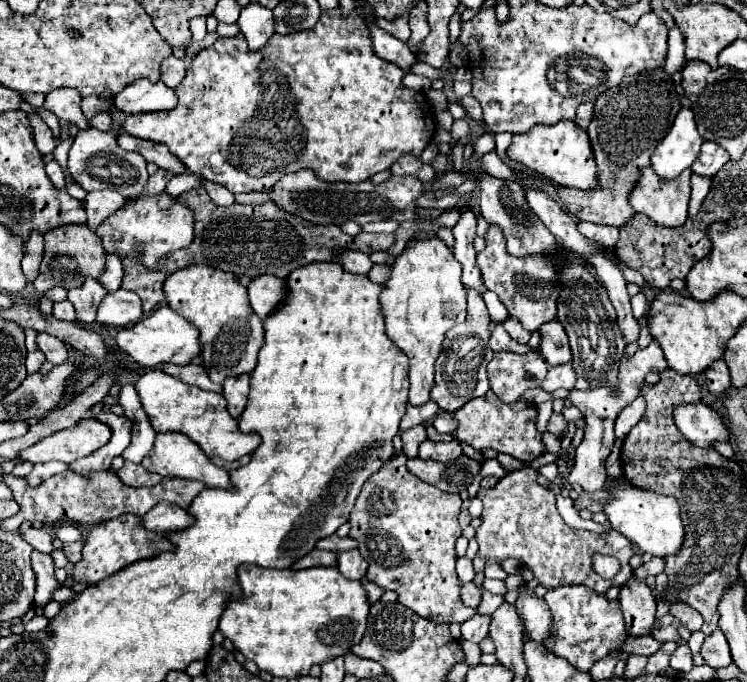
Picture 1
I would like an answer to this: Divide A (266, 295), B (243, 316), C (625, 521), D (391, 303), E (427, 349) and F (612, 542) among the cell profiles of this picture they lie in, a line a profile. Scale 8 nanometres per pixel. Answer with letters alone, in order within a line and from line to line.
A
B
C
D E
F

